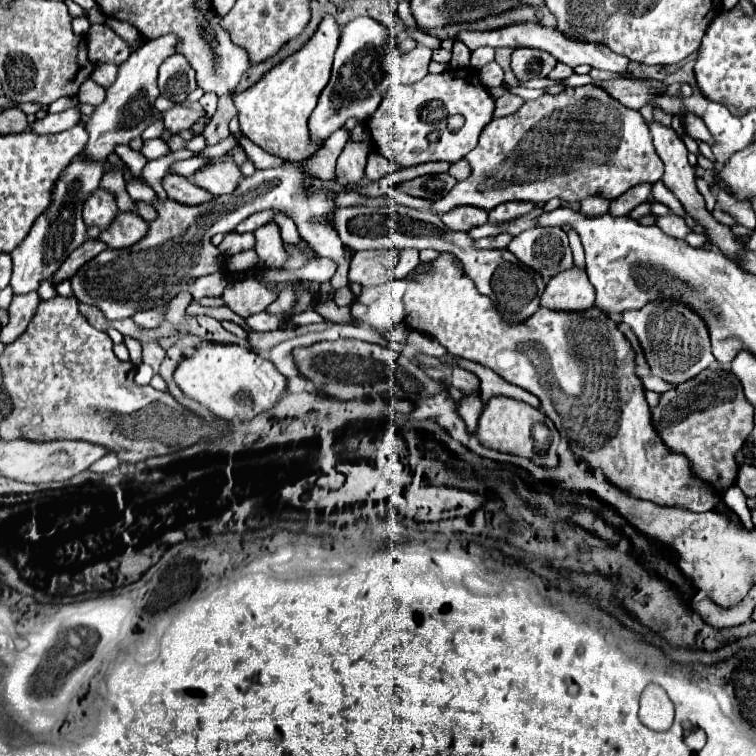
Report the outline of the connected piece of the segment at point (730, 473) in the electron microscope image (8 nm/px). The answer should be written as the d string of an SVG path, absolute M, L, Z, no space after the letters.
M713 361L691 381L663 393L659 405L653 407L653 419L665 445L675 453L685 453L693 471L723 497L737 479L735 453L745 445L753 429L753 405L745 399L737 377Z

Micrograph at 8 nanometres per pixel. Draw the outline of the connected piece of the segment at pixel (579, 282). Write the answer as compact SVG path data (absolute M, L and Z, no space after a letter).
M571 267L551 277L541 297L541 307L549 309L585 311L593 303L595 303L595 289L589 283L585 267Z

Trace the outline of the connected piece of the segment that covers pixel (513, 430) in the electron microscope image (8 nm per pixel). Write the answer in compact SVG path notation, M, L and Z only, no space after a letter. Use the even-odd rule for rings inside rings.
M505 395L491 397L487 401L481 417L479 417L477 437L487 447L515 453L515 455L523 455L523 457L531 457L533 461L539 461L539 465L555 465L557 463L559 431L555 429L551 419L545 415L545 411L535 409L535 407L527 405L525 401L517 401L517 399L511 399ZM539 435L545 435L545 437L539 439ZM535 445L547 445L545 453L539 453L535 449Z

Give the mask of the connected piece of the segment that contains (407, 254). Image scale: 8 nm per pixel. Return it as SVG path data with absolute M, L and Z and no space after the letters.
M401 249L399 251L399 265L395 267L397 277L405 277L419 265L419 251L417 249Z

